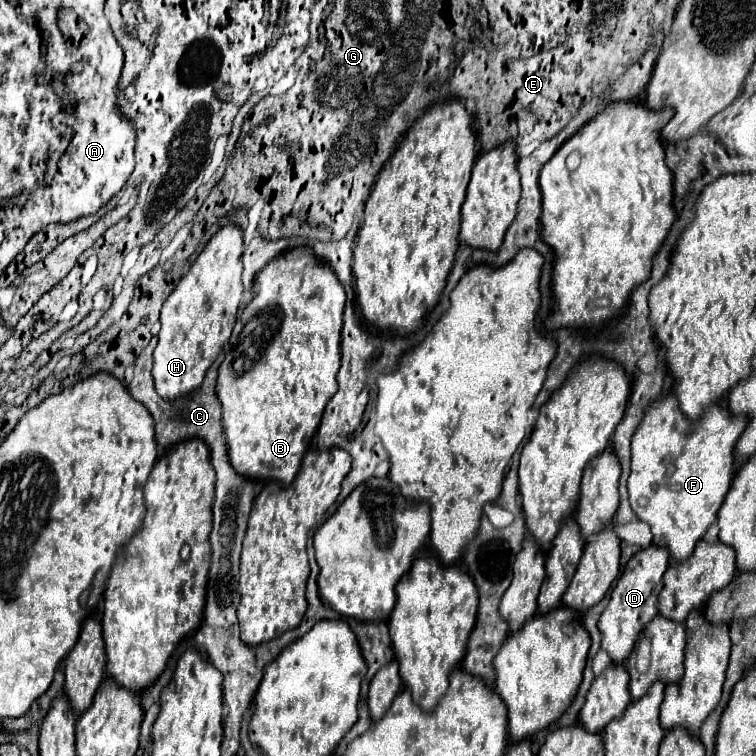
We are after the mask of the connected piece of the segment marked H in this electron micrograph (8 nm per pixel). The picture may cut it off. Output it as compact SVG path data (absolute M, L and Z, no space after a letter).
M237 224L223 226L211 236L203 252L179 280L161 308L161 332L153 354L153 380L157 394L167 400L187 396L197 390L207 368L215 362L223 344L229 340L243 296L243 230Z

